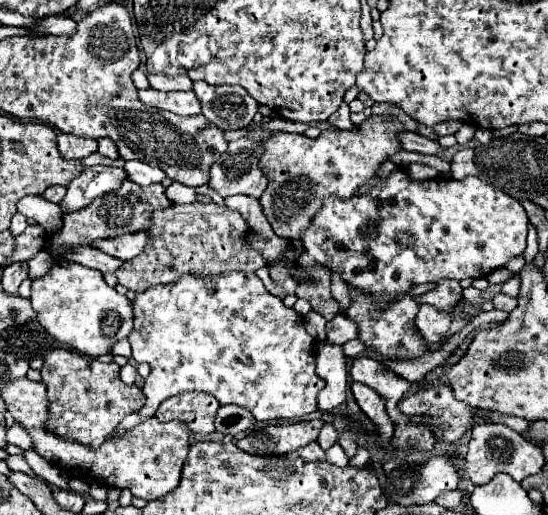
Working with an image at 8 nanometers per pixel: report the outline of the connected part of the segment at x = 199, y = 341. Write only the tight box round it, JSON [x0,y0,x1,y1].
[115,272,323,436]

